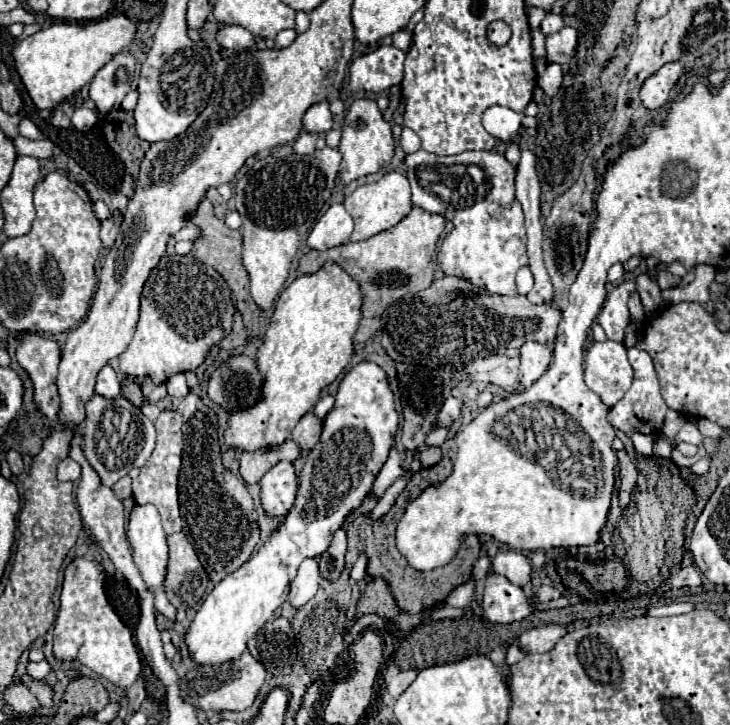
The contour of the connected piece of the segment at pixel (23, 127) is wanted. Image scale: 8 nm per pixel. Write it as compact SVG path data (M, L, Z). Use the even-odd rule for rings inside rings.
M24 117L24 119L22 119L22 123L20 123L18 131L20 131L20 135L22 135L22 137L28 137L28 139L42 139L42 133L38 131L38 127L36 127L28 117Z

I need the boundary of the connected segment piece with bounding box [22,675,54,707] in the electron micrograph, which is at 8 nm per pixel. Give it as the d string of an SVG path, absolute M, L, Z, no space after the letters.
M24 675L22 677L22 683L30 689L30 693L40 701L40 705L44 707L52 707L54 705L54 687L48 685L46 681L40 681L40 679L34 679L30 675Z

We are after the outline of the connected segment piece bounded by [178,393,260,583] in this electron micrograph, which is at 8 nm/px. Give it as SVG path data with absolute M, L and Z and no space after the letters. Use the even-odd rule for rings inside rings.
M188 393L180 401L178 409L184 417L184 459L178 479L184 533L194 545L194 551L200 563L204 563L210 579L218 583L250 559L260 541L260 527L254 517L254 501L244 481L230 473L222 463L216 411L204 405L194 393Z

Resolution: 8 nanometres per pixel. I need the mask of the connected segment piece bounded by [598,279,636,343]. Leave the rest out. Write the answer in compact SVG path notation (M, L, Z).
M626 279L622 281L604 301L604 307L598 315L598 323L604 331L608 331L608 339L624 343L624 329L630 323L630 311L628 311L628 297L636 289L634 281Z

